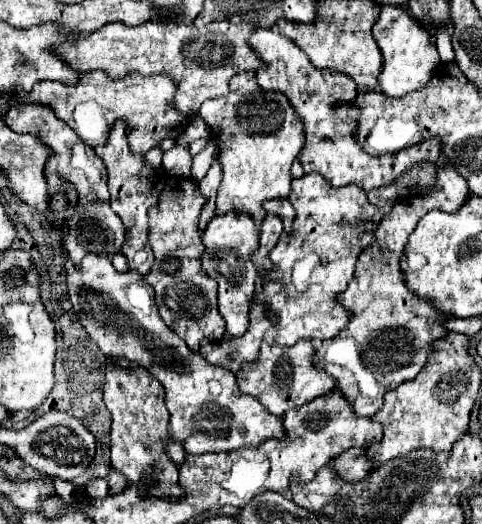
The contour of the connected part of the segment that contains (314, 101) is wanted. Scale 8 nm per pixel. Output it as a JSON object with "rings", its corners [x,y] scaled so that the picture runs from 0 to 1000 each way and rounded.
{"rings":[[[529,57],[521,69],[521,92],[529,92],[546,115],[554,118],[550,134],[533,137],[533,156],[550,172],[583,176],[604,195],[608,210],[629,225],[633,237],[633,279],[620,290],[620,309],[633,328],[662,328],[674,336],[691,355],[720,355],[741,351],[757,366],[811,351],[828,332],[849,324],[861,309],[907,309],[911,305],[911,260],[878,267],[849,286],[832,286],[824,294],[799,294],[786,302],[766,298],[753,282],[745,282],[741,267],[732,263],[737,233],[745,229],[745,210],[732,198],[741,187],[741,160],[728,145],[712,137],[662,134],[654,130],[633,99],[624,99],[600,73],[571,65],[562,57]]]}

